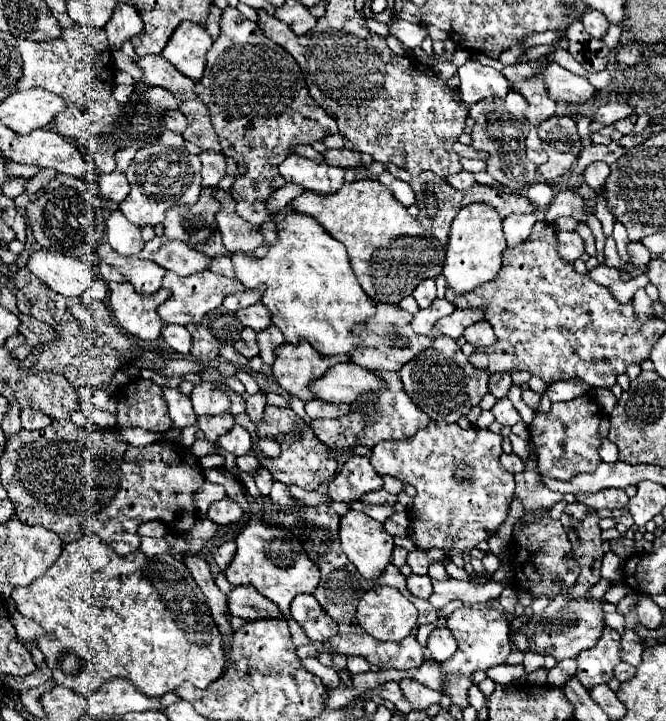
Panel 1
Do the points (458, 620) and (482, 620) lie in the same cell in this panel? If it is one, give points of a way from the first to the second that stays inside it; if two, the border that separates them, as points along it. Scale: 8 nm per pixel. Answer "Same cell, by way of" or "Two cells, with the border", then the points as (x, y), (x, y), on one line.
Same cell, by way of (458, 621)

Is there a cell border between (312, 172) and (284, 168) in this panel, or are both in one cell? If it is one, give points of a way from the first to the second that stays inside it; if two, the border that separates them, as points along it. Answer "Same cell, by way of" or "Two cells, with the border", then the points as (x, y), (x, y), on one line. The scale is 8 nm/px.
Same cell, by way of (298, 172)

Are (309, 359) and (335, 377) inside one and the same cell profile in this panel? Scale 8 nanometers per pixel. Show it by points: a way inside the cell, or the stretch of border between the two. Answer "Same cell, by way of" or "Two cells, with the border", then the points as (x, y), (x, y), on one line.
Two cells, with the border (314, 398), (309, 385), (314, 380), (322, 377), (333, 365), (340, 362), (350, 362)

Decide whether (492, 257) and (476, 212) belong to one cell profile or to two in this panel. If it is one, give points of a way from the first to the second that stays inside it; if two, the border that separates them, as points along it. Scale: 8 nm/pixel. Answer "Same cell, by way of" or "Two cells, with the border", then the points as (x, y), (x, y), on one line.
Same cell, by way of (485, 235)

